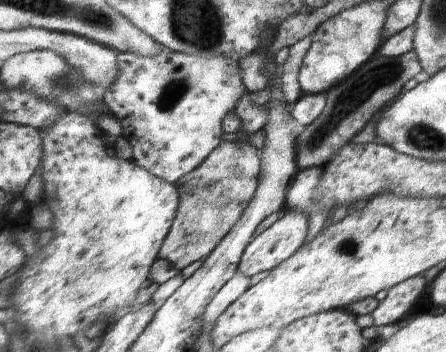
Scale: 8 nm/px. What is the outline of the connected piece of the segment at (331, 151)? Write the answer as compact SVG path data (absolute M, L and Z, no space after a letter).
M413 48L400 57L382 57L378 51L368 62L362 64L349 78L334 86L326 92L326 107L319 118L316 118L310 126L300 130L301 135L297 139L297 167L299 169L323 168L339 152L341 147L349 144L369 121L373 120L381 109L388 104L396 94L403 90L403 86L416 78L416 74L422 71L416 52Z

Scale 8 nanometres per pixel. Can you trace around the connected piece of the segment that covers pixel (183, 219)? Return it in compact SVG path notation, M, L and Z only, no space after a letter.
M224 140L202 167L190 172L176 184L181 192L181 209L177 220L161 249L161 258L180 271L190 264L209 258L221 246L222 240L242 220L242 212L250 204L261 174L261 153L249 142Z

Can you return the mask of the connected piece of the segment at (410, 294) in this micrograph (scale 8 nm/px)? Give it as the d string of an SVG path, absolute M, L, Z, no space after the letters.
M423 275L404 280L397 287L390 288L386 298L380 301L375 311L371 313L374 327L397 324L406 318L412 306L418 302L421 294L429 287Z

